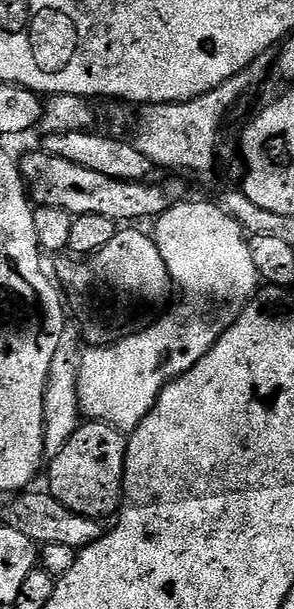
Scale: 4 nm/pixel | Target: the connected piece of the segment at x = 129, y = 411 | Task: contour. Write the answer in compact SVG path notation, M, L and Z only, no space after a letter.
M206 200L184 203L167 209L152 228L171 277L182 283L182 301L126 339L104 348L87 347L83 356L73 331L66 331L60 338L44 390L47 457L60 454L68 446L68 438L76 434L84 417L117 428L123 434L133 432L157 402L162 385L192 370L258 295L260 277L247 233L242 233L241 226L224 209Z

